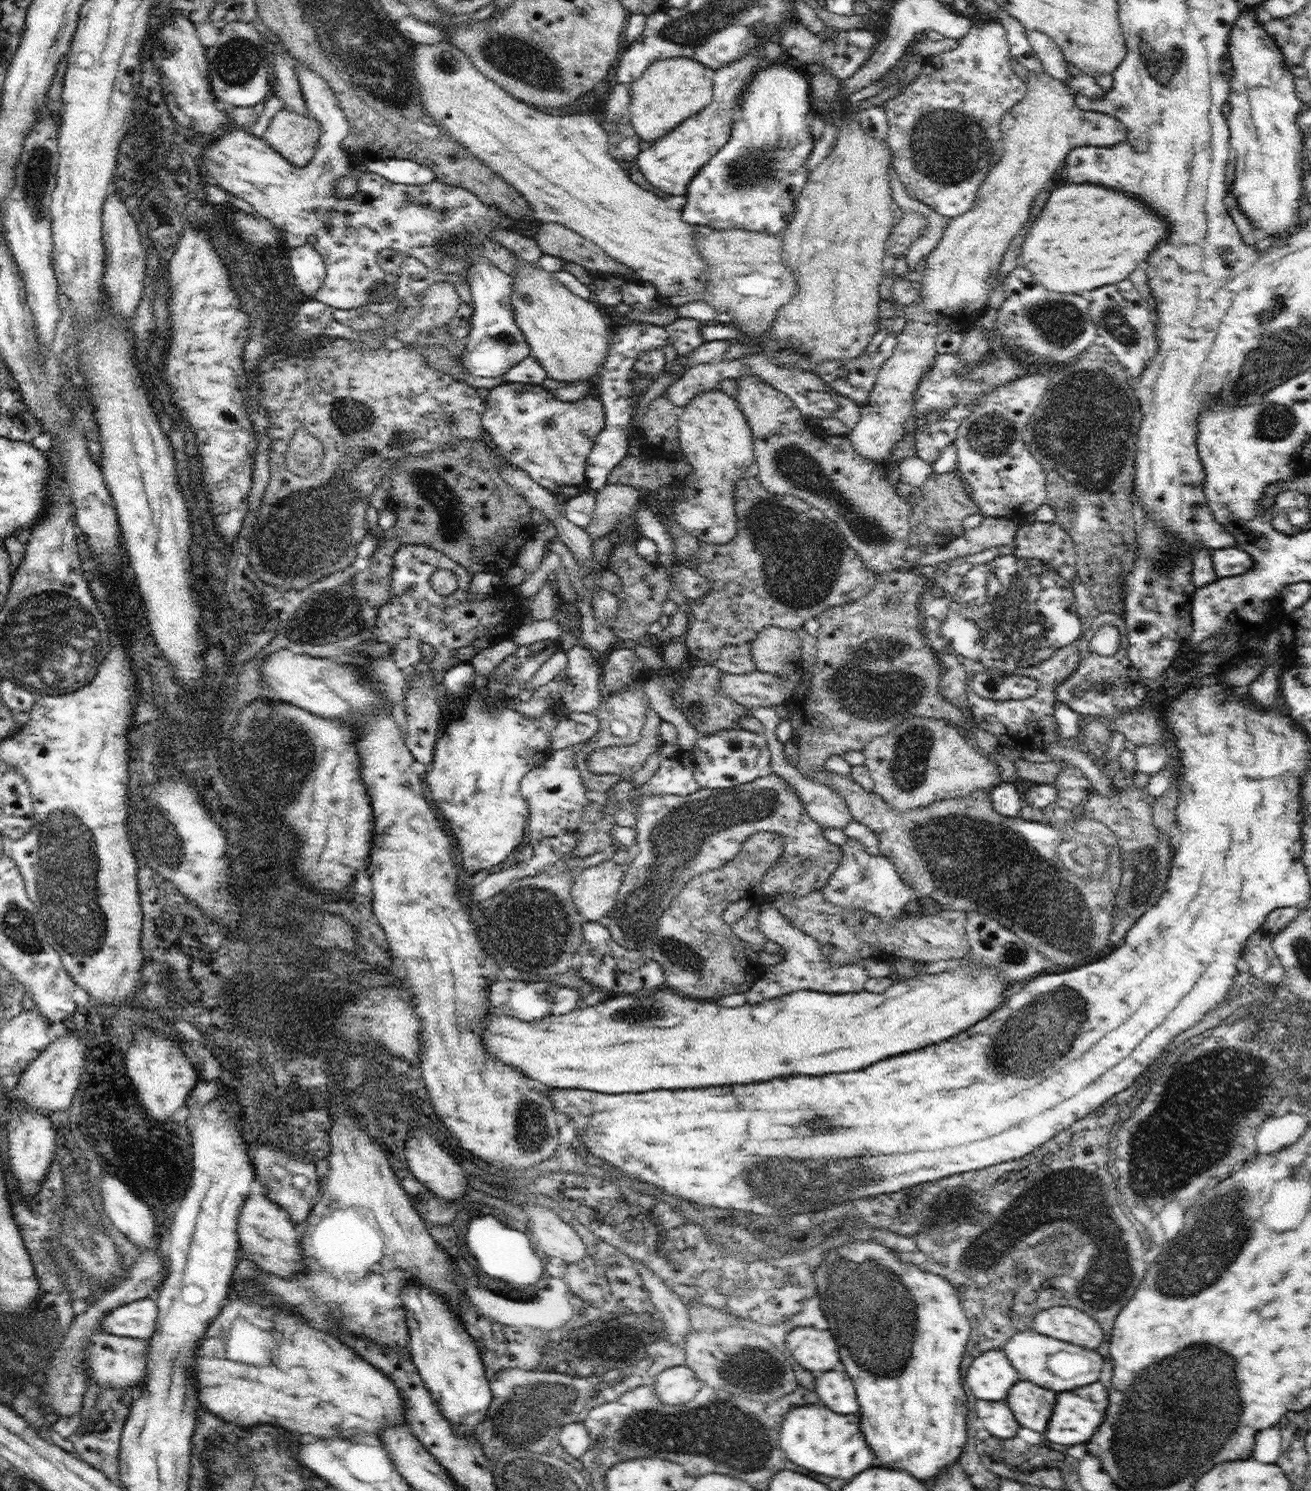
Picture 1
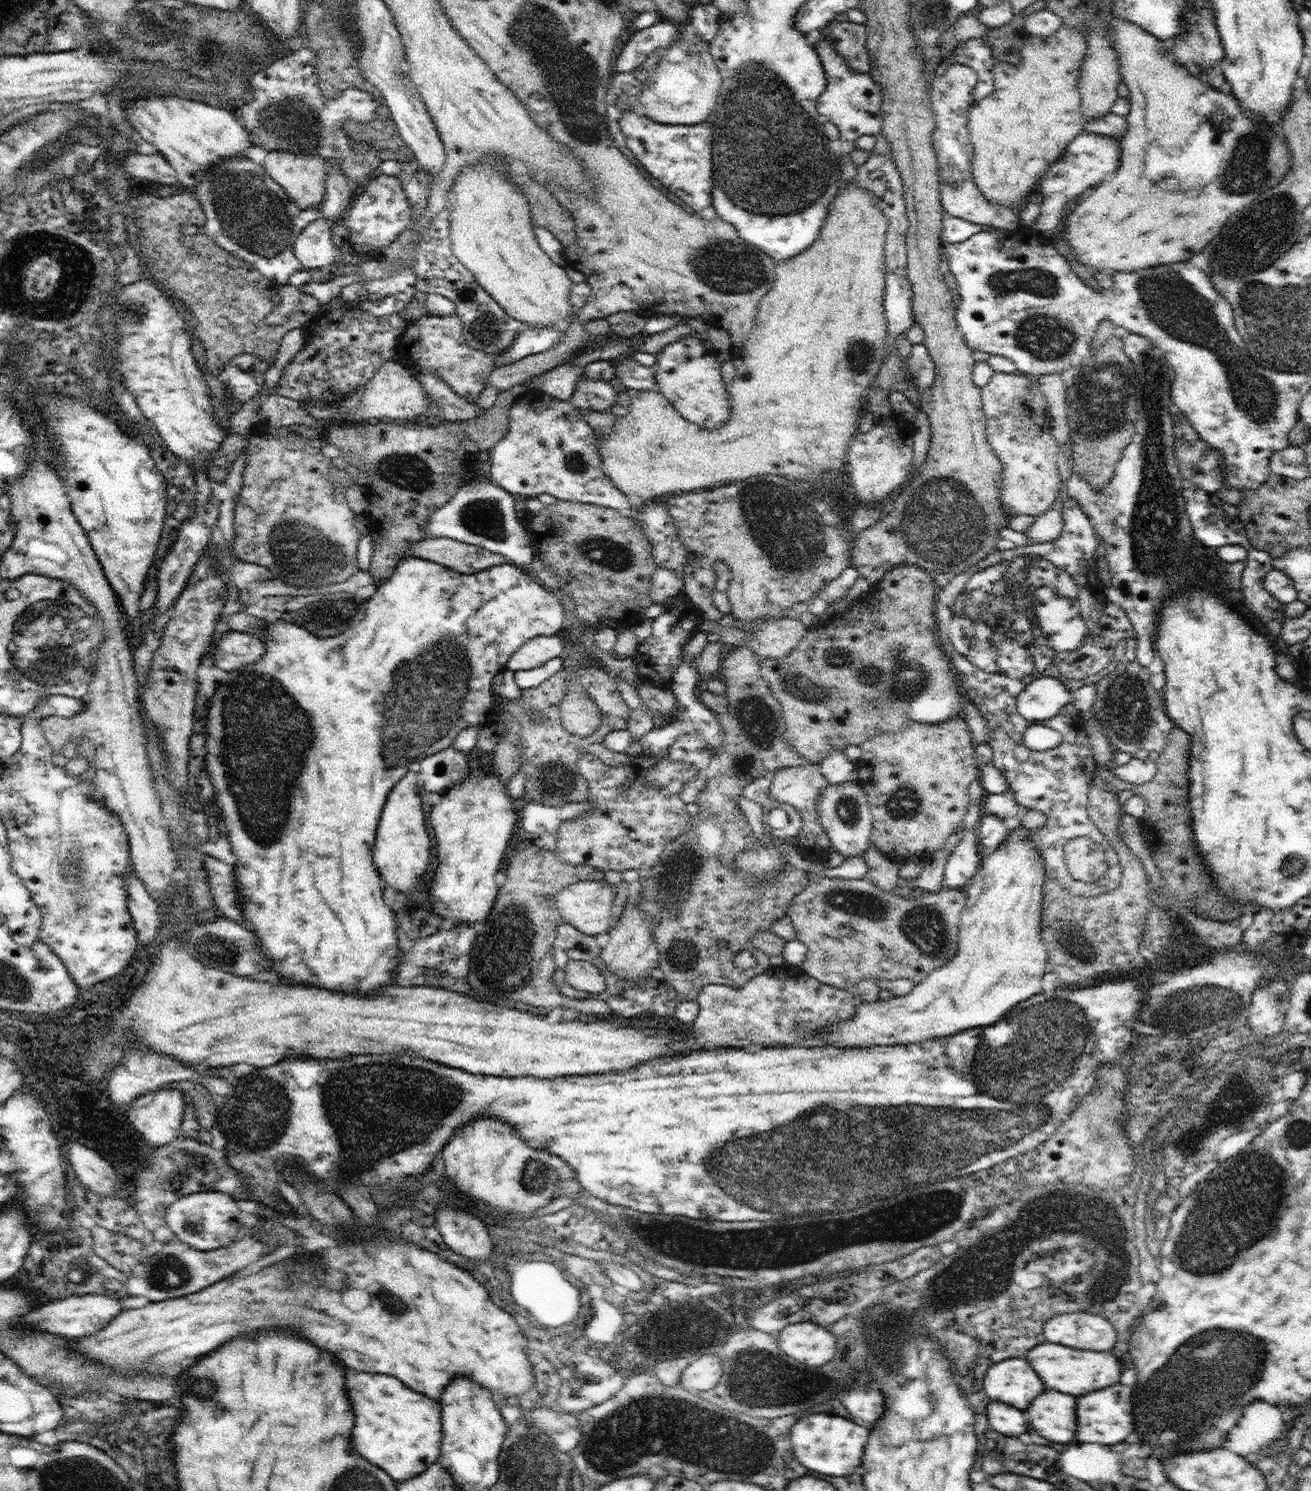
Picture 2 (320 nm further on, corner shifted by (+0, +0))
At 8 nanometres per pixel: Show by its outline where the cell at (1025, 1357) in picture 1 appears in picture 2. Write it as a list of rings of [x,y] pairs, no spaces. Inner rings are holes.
[[[1040,1344],[1032,1347],[1028,1352],[1028,1362],[1036,1370],[1036,1374],[1042,1378],[1046,1388],[1054,1388],[1064,1394],[1072,1396],[1082,1396],[1092,1390],[1100,1390],[1110,1386],[1112,1382],[1116,1384],[1120,1380],[1122,1368],[1120,1360],[1112,1356],[1110,1352],[1094,1352],[1094,1350],[1074,1350],[1068,1346],[1058,1346],[1058,1344]]]

